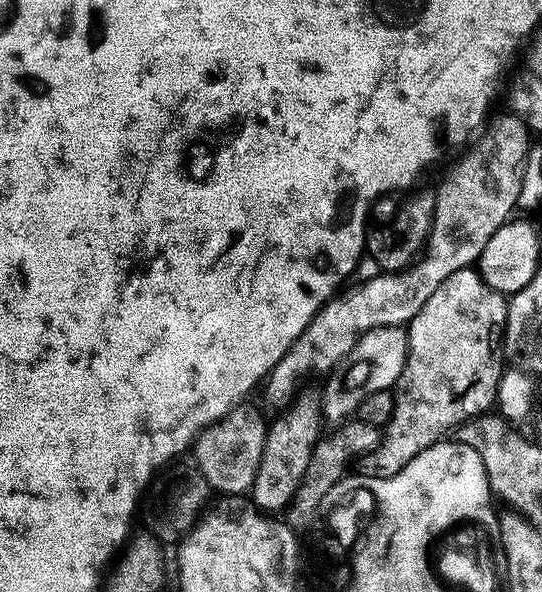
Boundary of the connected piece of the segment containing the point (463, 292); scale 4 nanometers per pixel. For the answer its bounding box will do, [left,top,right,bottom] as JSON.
[365,267,507,480]

